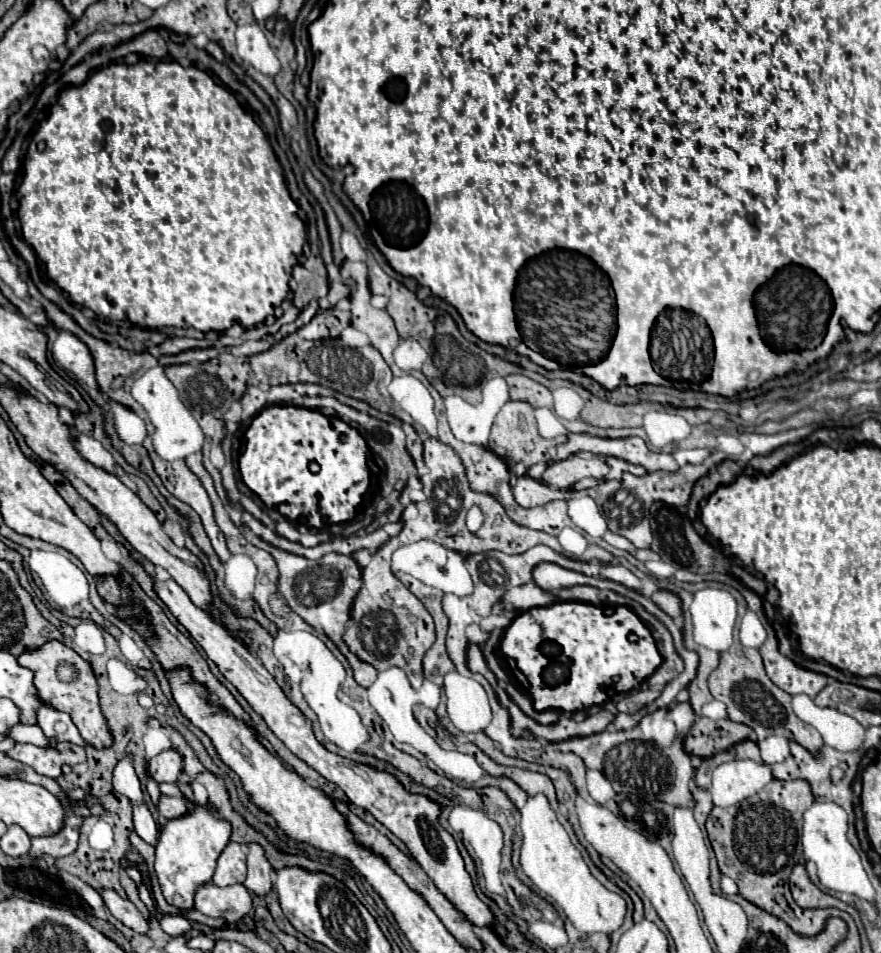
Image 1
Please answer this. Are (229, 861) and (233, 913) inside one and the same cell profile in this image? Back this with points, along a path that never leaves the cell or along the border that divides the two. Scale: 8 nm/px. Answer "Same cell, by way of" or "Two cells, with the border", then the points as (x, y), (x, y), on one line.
Two cells, with the border (212, 883), (214, 883), (216, 886), (219, 886), (220, 888), (230, 887), (234, 884), (243, 884)

